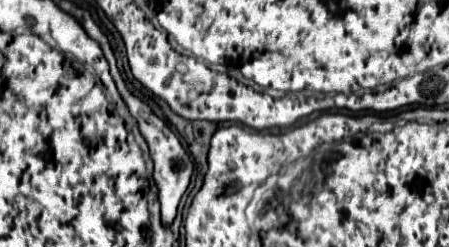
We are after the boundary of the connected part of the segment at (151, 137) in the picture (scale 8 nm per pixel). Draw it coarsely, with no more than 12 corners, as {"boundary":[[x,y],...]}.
{"boundary":[[85,18],[153,160],[161,224],[185,194],[193,160],[161,118],[127,90],[107,36]]}

